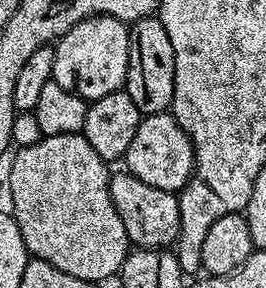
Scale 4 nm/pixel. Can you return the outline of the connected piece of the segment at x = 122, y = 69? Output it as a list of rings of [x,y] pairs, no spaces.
[[[87,17],[55,42],[52,80],[91,103],[102,95],[121,92],[128,80],[129,26],[113,17]]]

